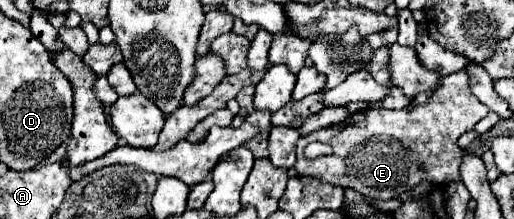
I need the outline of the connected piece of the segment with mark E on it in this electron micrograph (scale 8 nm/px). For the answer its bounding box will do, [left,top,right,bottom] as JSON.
[297,71,489,199]

